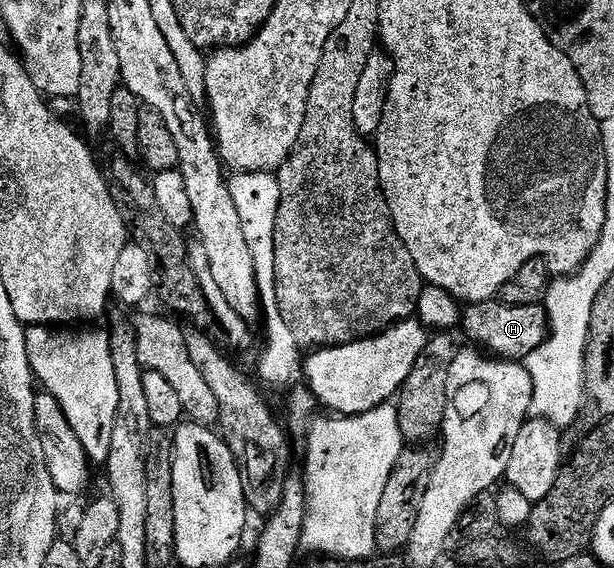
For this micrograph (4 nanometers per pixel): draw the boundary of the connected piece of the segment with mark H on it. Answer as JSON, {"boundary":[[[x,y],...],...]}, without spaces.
{"boundary":[[[500,299],[475,301],[465,306],[460,325],[462,329],[466,328],[475,346],[489,351],[495,358],[508,361],[521,362],[550,336],[550,316],[546,314],[545,304],[516,307]]]}

